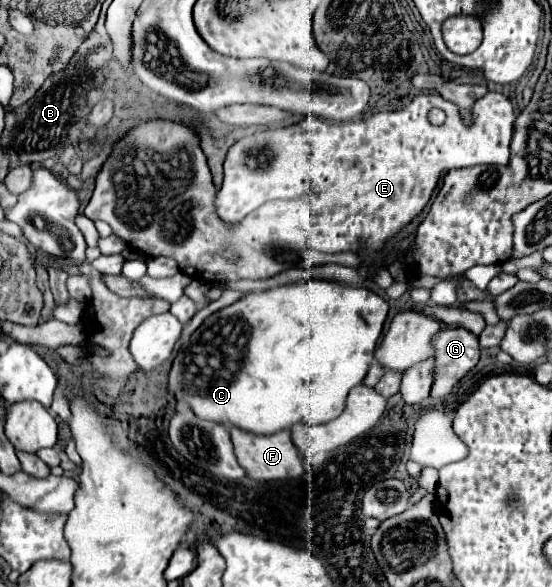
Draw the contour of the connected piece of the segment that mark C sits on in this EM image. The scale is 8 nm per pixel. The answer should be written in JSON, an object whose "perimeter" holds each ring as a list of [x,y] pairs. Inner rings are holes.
{"perimeter":[[[299,281],[299,283],[279,285],[279,287],[273,287],[273,289],[267,289],[261,293],[249,293],[249,295],[241,297],[239,301],[235,301],[233,305],[207,317],[207,321],[203,321],[203,325],[191,335],[191,339],[185,343],[185,347],[179,349],[179,357],[175,357],[171,373],[169,373],[169,389],[173,391],[175,399],[183,399],[195,411],[197,417],[207,419],[207,421],[219,421],[225,425],[235,425],[235,427],[241,427],[241,429],[257,433],[257,435],[271,435],[271,433],[277,433],[283,429],[291,429],[295,423],[301,423],[301,421],[309,423],[309,425],[327,423],[333,417],[339,417],[339,413],[343,413],[347,393],[365,379],[367,369],[373,361],[377,341],[381,337],[387,313],[389,313],[389,305],[377,293],[363,289],[363,287],[361,289],[349,287],[349,285],[343,285],[337,281]]]}

